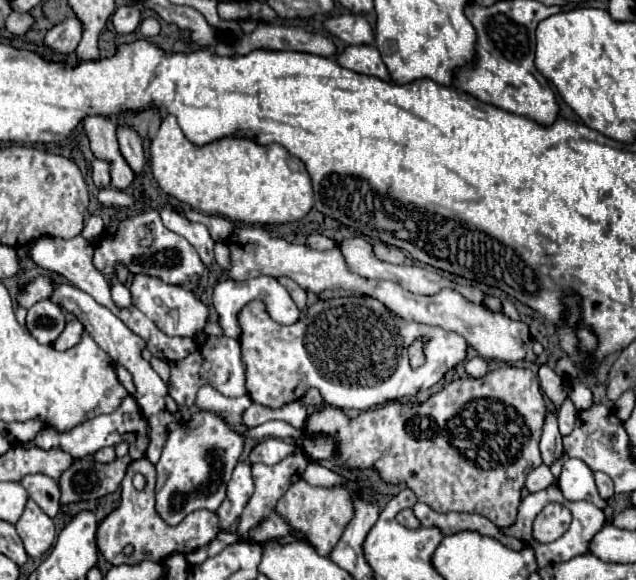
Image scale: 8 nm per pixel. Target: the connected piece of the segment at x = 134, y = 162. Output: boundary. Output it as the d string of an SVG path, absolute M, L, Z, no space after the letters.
M119 126L117 128L117 138L119 138L119 148L123 158L127 160L129 168L135 172L135 176L141 176L145 170L145 152L143 152L143 144L141 138L135 130Z

